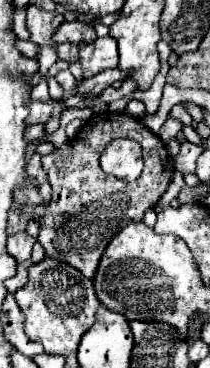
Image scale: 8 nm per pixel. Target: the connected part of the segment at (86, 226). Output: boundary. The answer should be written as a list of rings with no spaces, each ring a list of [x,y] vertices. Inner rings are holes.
[[[106,111],[92,115],[80,127],[72,145],[74,155],[68,159],[58,157],[56,153],[42,157],[42,167],[48,173],[52,185],[52,201],[50,205],[36,209],[36,217],[40,219],[38,241],[48,257],[70,263],[72,267],[80,269],[84,277],[92,279],[100,255],[110,243],[110,237],[114,237],[128,221],[140,221],[144,217],[144,211],[152,209],[164,195],[172,181],[174,161],[168,157],[164,141],[156,133],[152,133],[140,119],[128,113]],[[120,137],[138,141],[144,151],[142,175],[132,183],[102,173],[98,165],[98,157],[104,147]]]

